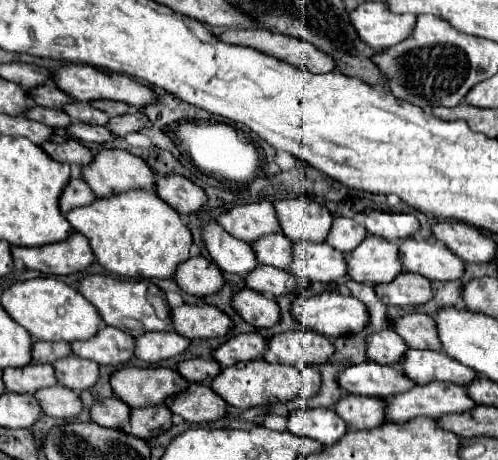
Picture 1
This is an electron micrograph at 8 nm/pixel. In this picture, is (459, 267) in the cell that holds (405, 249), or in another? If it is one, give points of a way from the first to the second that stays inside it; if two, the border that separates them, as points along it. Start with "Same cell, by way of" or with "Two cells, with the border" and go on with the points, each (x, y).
Same cell, by way of (446, 260)

